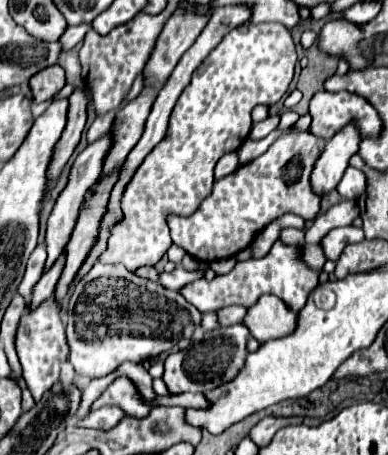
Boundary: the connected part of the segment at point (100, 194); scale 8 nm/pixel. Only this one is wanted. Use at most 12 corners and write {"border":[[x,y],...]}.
{"border":[[117,173],[95,187],[81,207],[53,299],[67,295],[75,273],[97,241]]}

